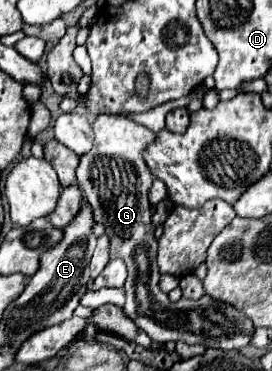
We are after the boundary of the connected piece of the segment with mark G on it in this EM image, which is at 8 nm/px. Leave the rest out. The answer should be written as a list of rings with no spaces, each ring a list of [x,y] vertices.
[[[100,114],[94,124],[94,146],[90,152],[80,156],[80,164],[76,168],[76,184],[86,194],[86,200],[94,208],[94,220],[106,228],[106,234],[110,238],[110,258],[122,258],[128,266],[128,278],[124,284],[126,290],[126,316],[138,326],[138,330],[146,332],[154,342],[186,342],[186,344],[204,344],[210,348],[220,350],[240,350],[242,346],[250,344],[250,334],[254,332],[252,322],[238,312],[234,306],[214,300],[208,294],[200,300],[188,300],[188,304],[174,304],[170,302],[168,294],[162,294],[158,288],[158,264],[156,264],[156,250],[158,240],[154,236],[154,224],[152,224],[152,212],[148,204],[148,190],[152,186],[154,176],[150,174],[146,162],[142,160],[142,150],[154,140],[154,132],[148,130],[142,124],[132,122],[126,116],[108,116]]]

